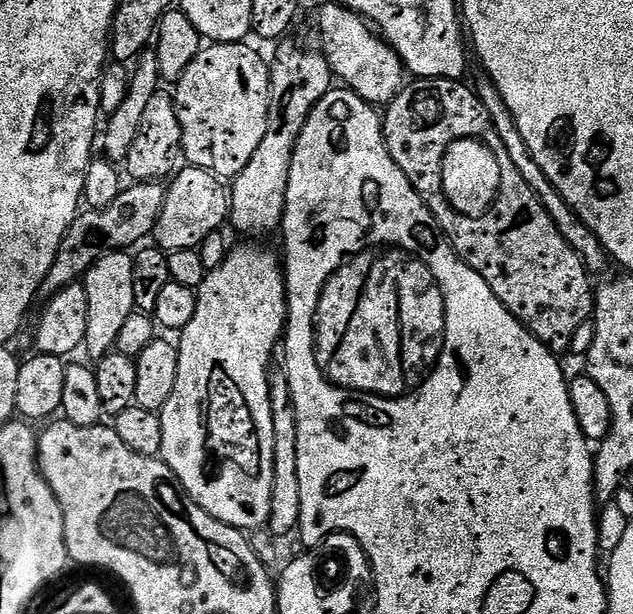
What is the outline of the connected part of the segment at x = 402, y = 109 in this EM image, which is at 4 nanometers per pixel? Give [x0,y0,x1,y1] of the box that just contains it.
[383,77,593,355]

